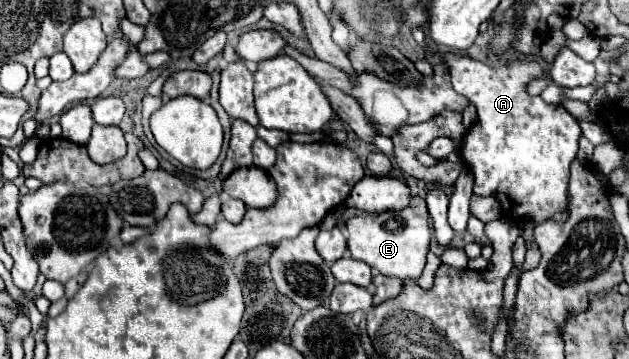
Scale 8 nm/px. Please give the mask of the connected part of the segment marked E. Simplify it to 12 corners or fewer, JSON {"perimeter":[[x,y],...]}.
{"perimeter":[[428,208],[346,222],[354,260],[400,280],[420,278]]}

